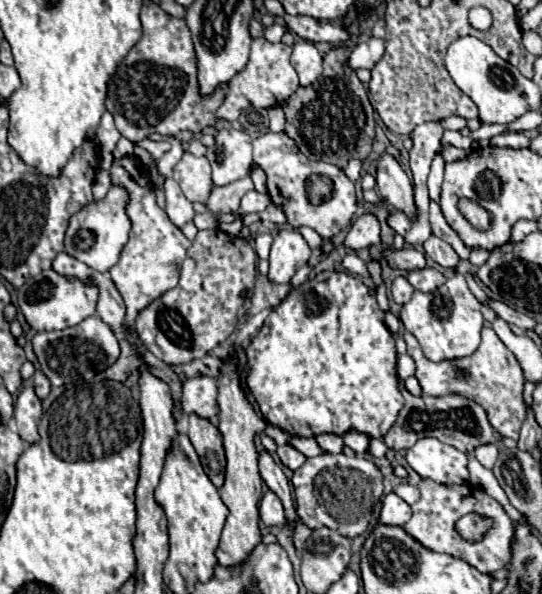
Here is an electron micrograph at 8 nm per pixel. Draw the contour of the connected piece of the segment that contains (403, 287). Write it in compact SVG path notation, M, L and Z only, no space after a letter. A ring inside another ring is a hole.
M398 276L392 282L392 296L394 296L396 304L406 304L412 298L412 292L414 292L414 288L412 288L412 284L404 276Z

